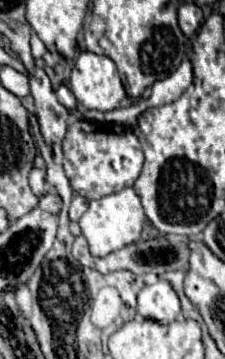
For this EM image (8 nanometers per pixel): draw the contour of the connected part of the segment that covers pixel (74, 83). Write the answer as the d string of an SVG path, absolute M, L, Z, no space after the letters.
M81 51L71 71L71 91L85 109L113 111L127 97L115 63L107 55Z

